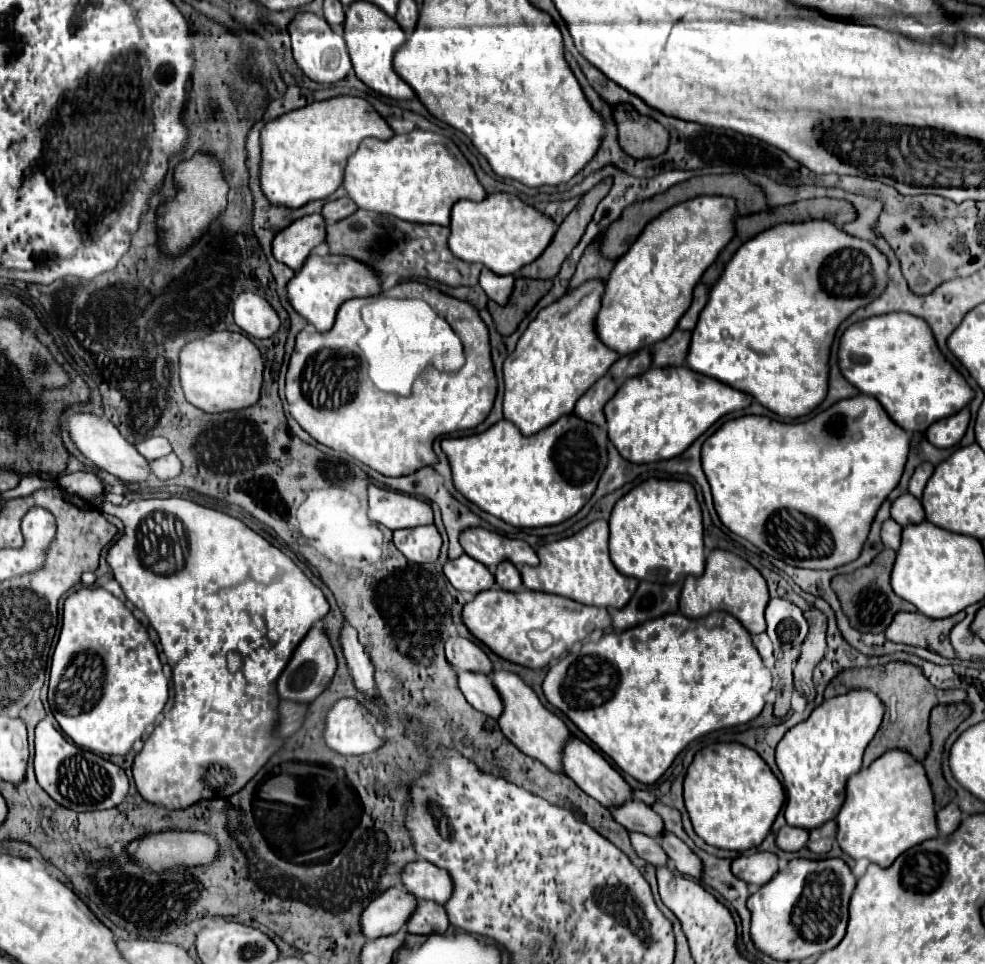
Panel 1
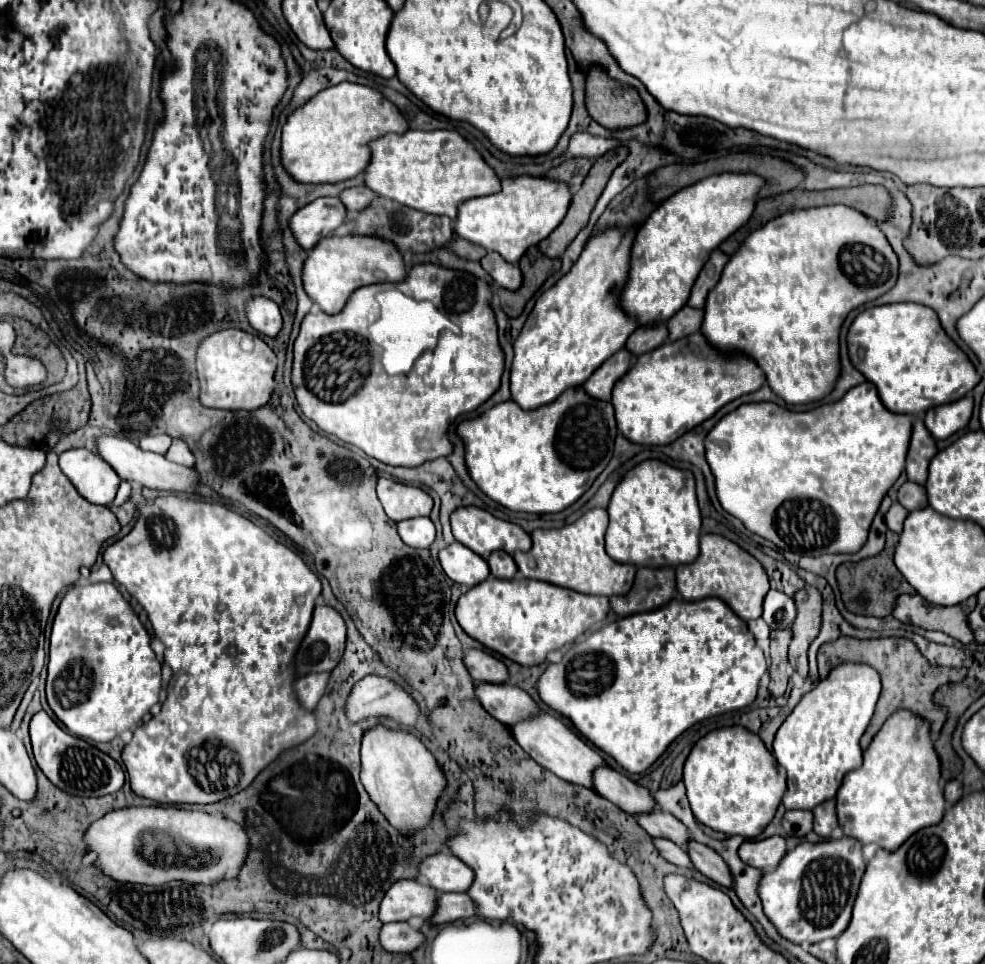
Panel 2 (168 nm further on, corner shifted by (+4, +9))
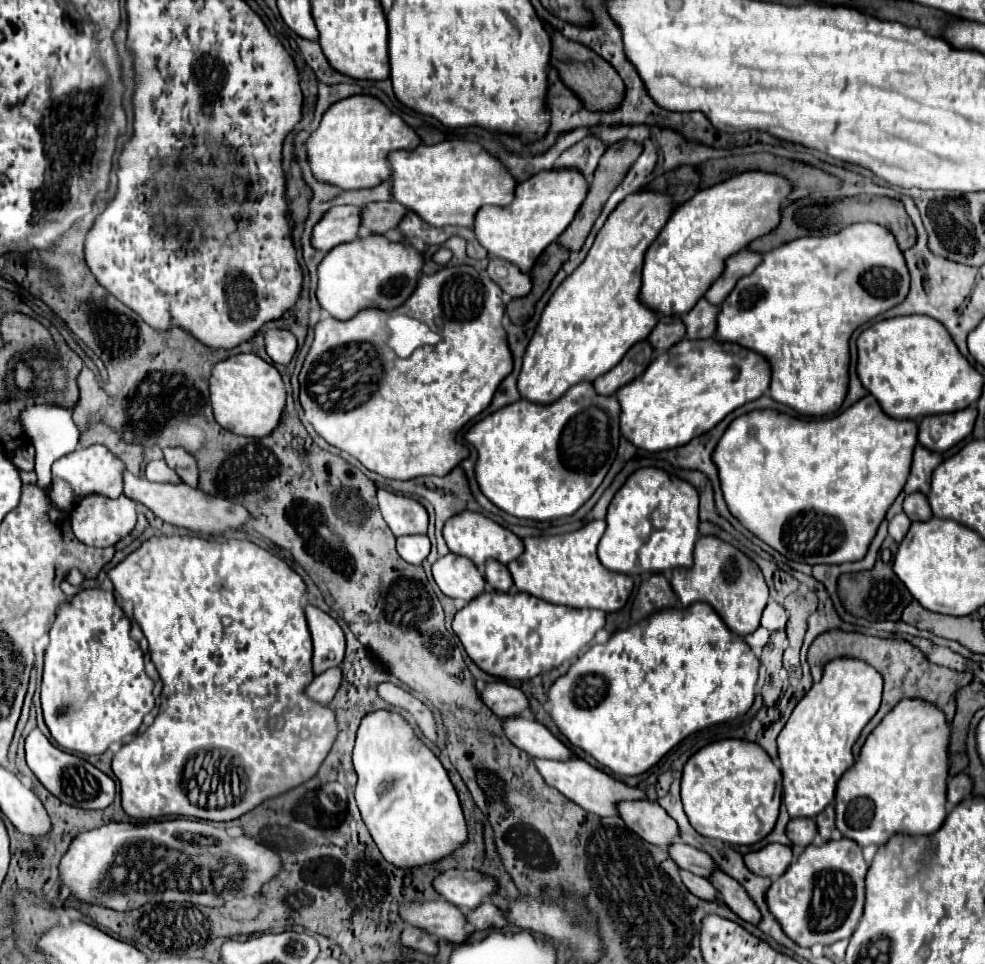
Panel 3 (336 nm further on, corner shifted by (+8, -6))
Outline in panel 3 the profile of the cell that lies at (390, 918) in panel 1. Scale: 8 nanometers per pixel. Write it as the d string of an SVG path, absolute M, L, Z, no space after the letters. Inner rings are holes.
M427 901L401 905L401 915L409 925L421 927L436 940L465 943L471 935L465 913L447 901Z

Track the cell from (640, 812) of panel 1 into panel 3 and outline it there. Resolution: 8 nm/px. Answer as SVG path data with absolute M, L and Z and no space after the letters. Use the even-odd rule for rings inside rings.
M681 841L673 843L673 845L669 847L669 853L671 853L673 861L675 861L681 869L691 871L691 873L695 873L695 875L699 875L699 877L705 877L705 879L707 879L709 875L713 875L713 873L717 871L715 861L711 859L711 855L707 855L705 851L699 851L699 849L695 849L695 847L691 847L691 845L685 845L685 843L681 843Z

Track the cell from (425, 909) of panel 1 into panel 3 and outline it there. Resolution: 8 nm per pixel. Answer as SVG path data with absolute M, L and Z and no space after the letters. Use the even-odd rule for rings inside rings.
M481 903L473 913L467 913L467 919L475 929L503 929L507 925L507 919L499 915L499 907L493 903Z

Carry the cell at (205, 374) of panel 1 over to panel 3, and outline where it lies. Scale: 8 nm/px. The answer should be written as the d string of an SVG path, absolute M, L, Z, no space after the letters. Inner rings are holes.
M241 353L225 361L219 361L213 367L209 391L215 419L223 429L237 435L259 439L271 435L271 431L279 425L287 399L287 391L279 371L271 363L265 363L261 357L251 353Z

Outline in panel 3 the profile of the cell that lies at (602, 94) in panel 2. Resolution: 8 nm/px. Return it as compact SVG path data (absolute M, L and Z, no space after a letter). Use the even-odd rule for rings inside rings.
M545 25L545 29L549 31L549 37L551 37L551 67L555 67L559 71L559 77L561 81L581 97L581 101L593 109L593 111L609 111L609 109L615 109L621 99L623 99L623 93L625 93L625 87L623 87L623 81L621 77L617 75L617 71L605 61L601 59L595 51L591 51L589 47L581 45L581 43L575 43L567 37L563 37L555 27L551 25Z

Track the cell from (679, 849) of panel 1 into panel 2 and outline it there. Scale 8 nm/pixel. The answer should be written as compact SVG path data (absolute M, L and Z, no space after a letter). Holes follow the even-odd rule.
M687 840L685 852L689 854L693 866L695 866L701 874L705 874L709 880L713 880L713 882L717 882L717 884L721 884L721 886L731 888L729 868L727 868L727 864L723 862L723 858L721 858L715 850L711 850L709 846L699 844L699 842L695 842L695 840Z

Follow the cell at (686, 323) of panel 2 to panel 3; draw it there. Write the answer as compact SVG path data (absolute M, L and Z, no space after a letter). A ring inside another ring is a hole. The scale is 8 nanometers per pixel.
M705 297L699 299L699 303L683 315L683 323L687 327L687 339L709 339L717 331L717 315L719 305L709 303Z

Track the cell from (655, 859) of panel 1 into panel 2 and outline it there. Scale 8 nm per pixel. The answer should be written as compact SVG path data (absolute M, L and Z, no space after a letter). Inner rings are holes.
M653 838L653 844L655 848L659 848L659 854L671 862L671 864L677 864L677 866L691 866L691 860L687 856L687 852L683 848L679 848L677 844L673 844L671 840L659 840L659 838Z

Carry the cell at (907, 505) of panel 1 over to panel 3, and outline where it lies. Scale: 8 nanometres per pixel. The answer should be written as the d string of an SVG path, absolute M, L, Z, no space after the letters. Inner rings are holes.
M919 493L905 497L903 511L907 513L907 517L909 517L911 521L927 521L927 519L933 517L933 515L931 515L931 507L929 507L929 503L927 503L927 497L925 497L925 495L919 495Z

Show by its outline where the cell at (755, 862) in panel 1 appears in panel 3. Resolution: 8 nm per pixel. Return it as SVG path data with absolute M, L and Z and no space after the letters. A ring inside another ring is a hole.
M769 843L759 851L745 855L745 865L761 877L781 877L793 859L793 851L789 845Z

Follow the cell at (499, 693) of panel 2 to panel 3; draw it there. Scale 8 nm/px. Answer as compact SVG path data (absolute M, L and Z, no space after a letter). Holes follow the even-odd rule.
M511 717L503 721L505 735L519 749L539 759L571 759L573 751L563 745L545 725L529 717Z

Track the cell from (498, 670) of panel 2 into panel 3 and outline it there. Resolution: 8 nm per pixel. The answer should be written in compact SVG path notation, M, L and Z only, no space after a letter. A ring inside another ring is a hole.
M501 681L489 683L481 691L481 699L499 719L509 719L511 715L521 715L525 709L529 709L525 693Z

